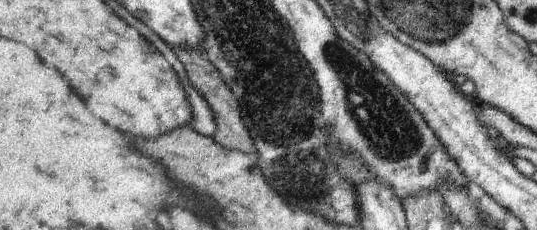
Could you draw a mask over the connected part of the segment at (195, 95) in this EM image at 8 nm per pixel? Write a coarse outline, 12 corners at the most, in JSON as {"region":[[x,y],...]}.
{"region":[[167,43],[161,53],[179,71],[195,119],[191,127],[215,139],[219,121],[209,99],[191,81],[183,59]]}

